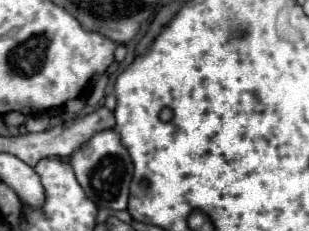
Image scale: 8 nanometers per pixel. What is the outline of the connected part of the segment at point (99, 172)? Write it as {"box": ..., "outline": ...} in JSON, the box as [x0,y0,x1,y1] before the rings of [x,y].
{"box":[69,130,133,210],"outline":[[[101,130],[97,134],[93,134],[85,144],[81,144],[71,154],[69,164],[77,176],[77,182],[85,190],[87,198],[93,200],[99,208],[109,208],[109,210],[127,208],[129,184],[131,184],[131,176],[133,176],[133,162],[115,130]]]}

